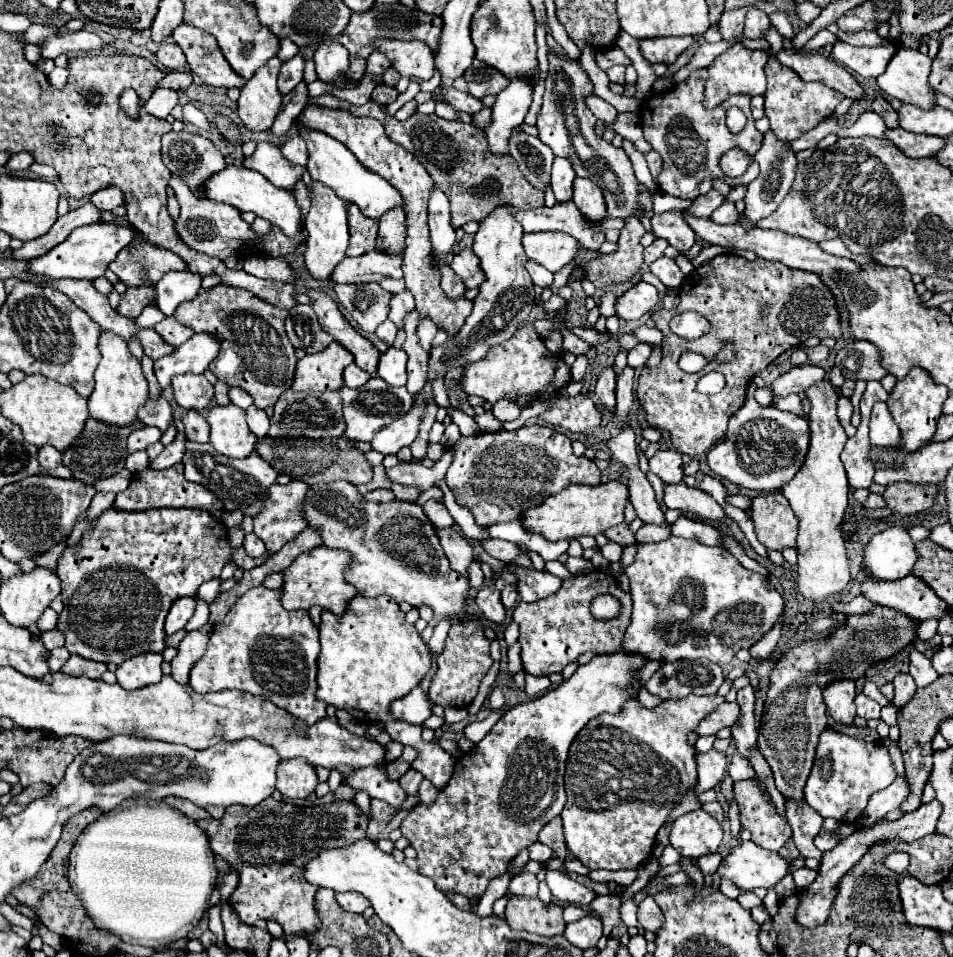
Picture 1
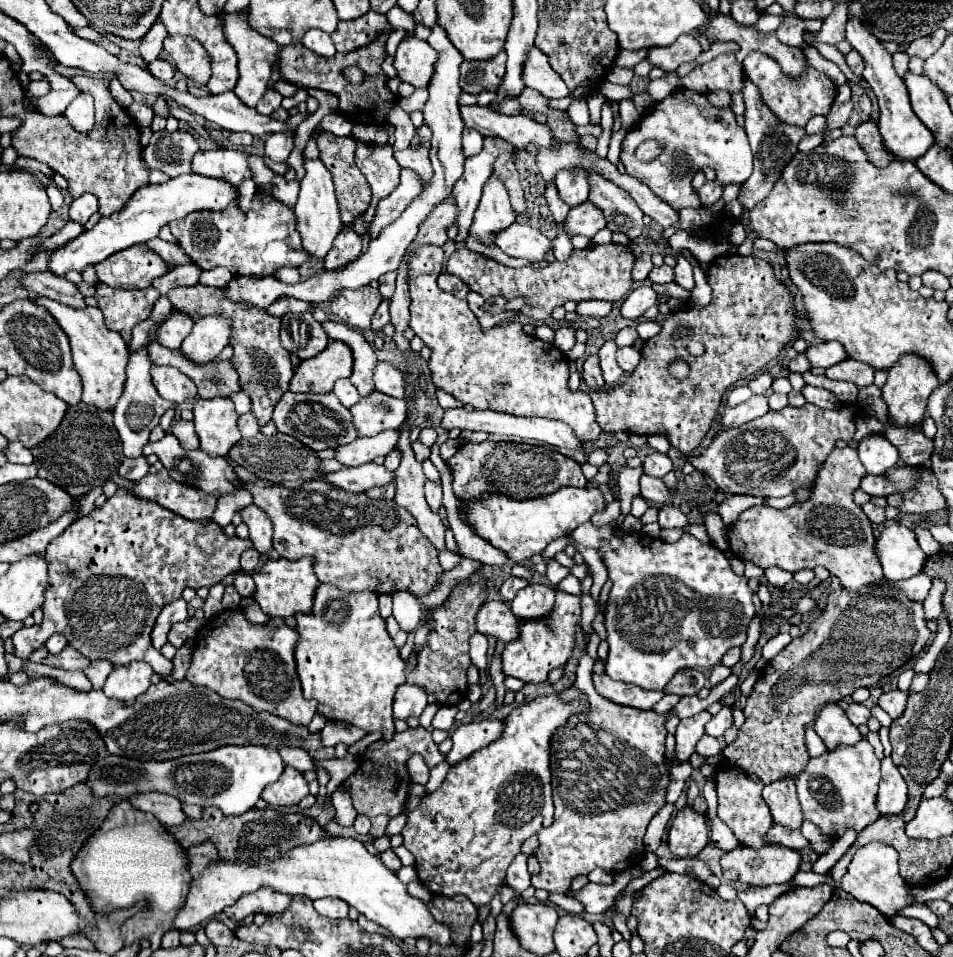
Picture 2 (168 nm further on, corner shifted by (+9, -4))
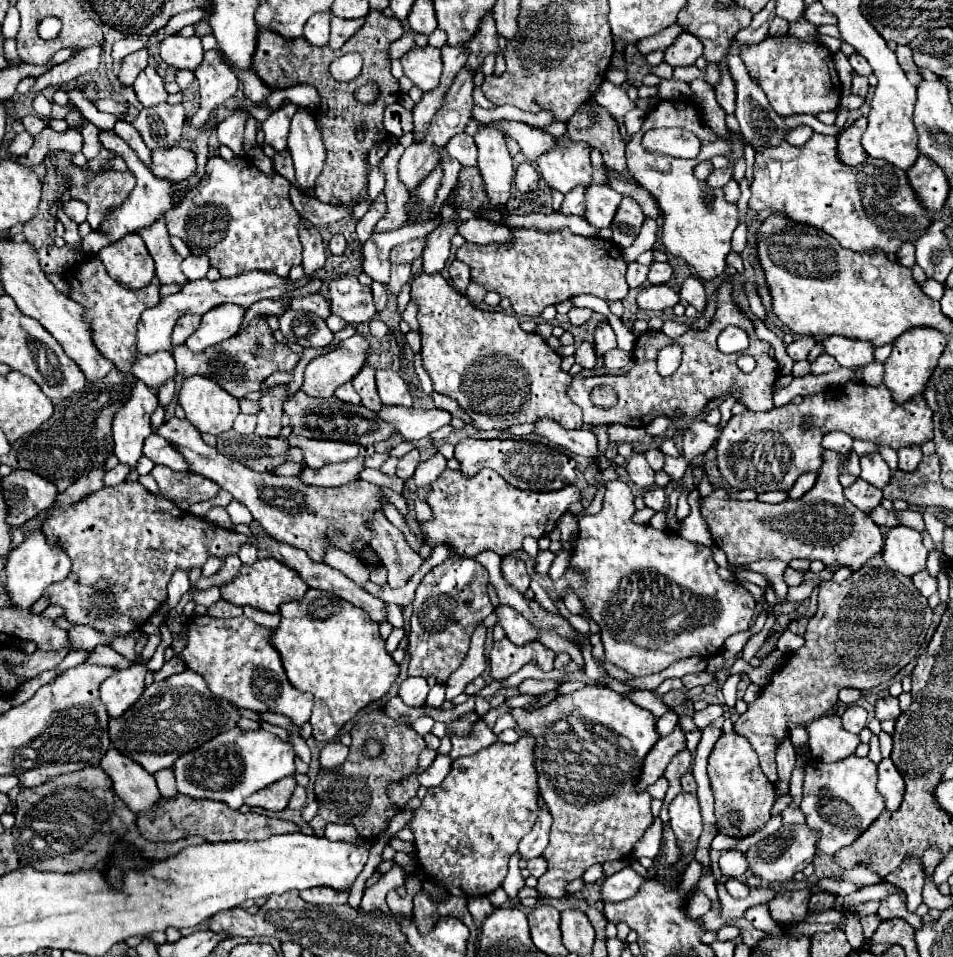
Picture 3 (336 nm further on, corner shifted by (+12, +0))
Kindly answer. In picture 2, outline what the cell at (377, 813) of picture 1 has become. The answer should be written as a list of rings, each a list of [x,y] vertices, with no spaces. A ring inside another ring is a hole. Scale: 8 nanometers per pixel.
[[[423,727],[407,729],[403,733],[395,733],[391,741],[377,741],[367,747],[367,751],[361,757],[359,769],[347,777],[345,785],[349,785],[351,791],[351,801],[353,807],[367,815],[371,821],[371,835],[373,837],[383,837],[389,819],[399,815],[405,807],[405,801],[409,797],[409,771],[407,771],[407,761],[411,755],[419,753],[429,767],[439,765],[445,757],[437,751],[437,745],[431,739],[431,733],[425,731]]]

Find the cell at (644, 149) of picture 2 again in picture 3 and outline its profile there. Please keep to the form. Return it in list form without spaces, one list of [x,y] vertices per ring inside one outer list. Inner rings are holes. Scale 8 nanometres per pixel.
[[[650,129],[642,135],[642,145],[654,153],[686,159],[694,159],[700,153],[698,137],[686,129]]]

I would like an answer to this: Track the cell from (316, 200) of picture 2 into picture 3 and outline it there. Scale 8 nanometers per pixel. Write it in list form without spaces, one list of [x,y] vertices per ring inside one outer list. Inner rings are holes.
[[[296,111],[296,115],[292,117],[288,151],[294,159],[298,189],[302,193],[314,189],[326,161],[326,149],[312,113]]]

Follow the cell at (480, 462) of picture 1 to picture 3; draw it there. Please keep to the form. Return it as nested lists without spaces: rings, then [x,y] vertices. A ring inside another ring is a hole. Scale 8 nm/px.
[[[462,439],[456,445],[454,453],[456,461],[460,463],[460,471],[464,477],[474,477],[480,469],[488,467],[502,475],[506,483],[514,485],[516,489],[530,489],[530,491],[556,491],[564,485],[574,483],[576,465],[574,459],[558,449],[552,449],[544,443],[532,441],[480,441],[480,439]]]

